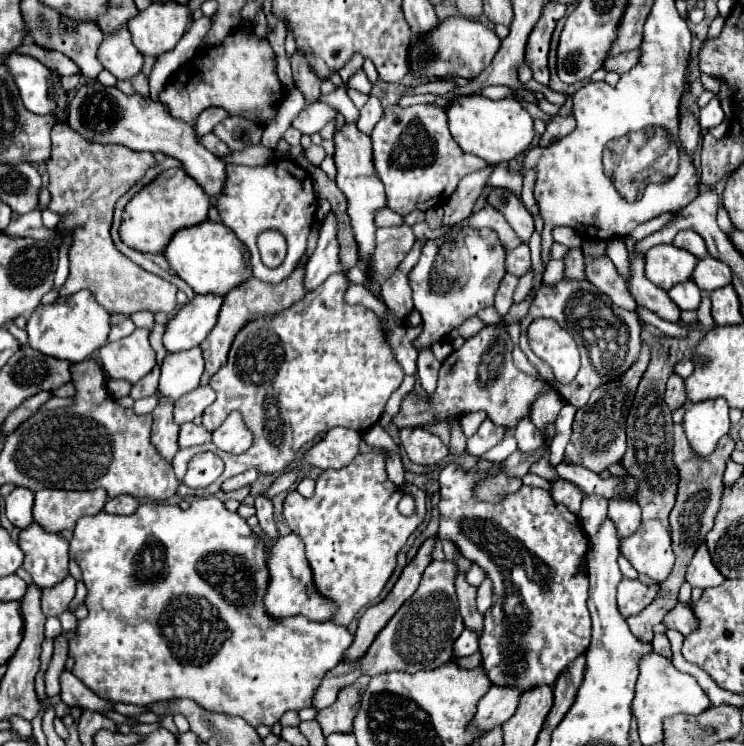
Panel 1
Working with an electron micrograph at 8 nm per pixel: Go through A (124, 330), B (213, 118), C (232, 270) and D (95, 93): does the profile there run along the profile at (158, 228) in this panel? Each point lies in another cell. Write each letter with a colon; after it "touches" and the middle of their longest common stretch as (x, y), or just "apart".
A: apart
B: apart
C: touches (181, 229)
D: touches (197, 183)

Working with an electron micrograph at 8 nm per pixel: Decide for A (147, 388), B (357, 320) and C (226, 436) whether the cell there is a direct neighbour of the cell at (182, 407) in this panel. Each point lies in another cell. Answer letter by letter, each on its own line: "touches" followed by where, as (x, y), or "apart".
A: apart
B: touches (214, 400)
C: apart

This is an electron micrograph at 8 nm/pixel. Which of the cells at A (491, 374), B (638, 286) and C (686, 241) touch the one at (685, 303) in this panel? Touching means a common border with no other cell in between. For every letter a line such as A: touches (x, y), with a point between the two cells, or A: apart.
A: apart
B: touches (673, 301)
C: apart

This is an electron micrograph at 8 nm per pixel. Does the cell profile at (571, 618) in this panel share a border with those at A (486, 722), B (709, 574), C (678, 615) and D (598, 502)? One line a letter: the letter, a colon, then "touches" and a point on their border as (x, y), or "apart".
A: touches (509, 684)
B: apart
C: apart
D: touches (582, 526)

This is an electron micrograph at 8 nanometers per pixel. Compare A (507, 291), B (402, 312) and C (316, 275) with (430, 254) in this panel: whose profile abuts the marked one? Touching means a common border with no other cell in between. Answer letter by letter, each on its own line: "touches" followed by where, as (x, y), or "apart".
A: touches (498, 288)
B: touches (408, 276)
C: apart

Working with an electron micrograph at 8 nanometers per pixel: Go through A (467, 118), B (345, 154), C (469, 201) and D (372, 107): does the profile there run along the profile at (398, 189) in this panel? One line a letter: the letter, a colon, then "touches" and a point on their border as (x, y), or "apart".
A: touches (458, 144)
B: touches (375, 171)
C: touches (460, 180)
D: touches (377, 120)

